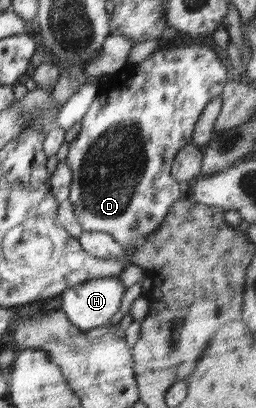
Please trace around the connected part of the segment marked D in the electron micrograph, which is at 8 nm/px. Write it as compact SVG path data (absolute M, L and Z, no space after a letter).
M203 41L199 44L194 43L192 45L187 44L184 47L177 47L168 50L156 50L149 57L140 63L128 63L124 66L125 70L117 72L111 81L100 83L100 90L98 90L98 96L96 100L92 102L92 106L88 108L88 112L84 114L84 118L80 120L82 123L82 130L78 136L70 143L67 158L64 160L70 170L72 171L72 186L70 188L69 201L74 207L76 218L80 223L83 231L96 231L108 233L118 244L122 246L132 245L132 243L138 243L138 239L142 237L148 238L164 220L164 217L170 212L170 206L180 198L186 196L185 188L179 182L172 177L172 162L178 150L184 148L186 144L192 143L192 135L196 128L196 121L200 118L202 110L206 108L206 104L214 98L220 97L224 86L230 81L226 68L220 61L214 51L214 45L212 41Z

